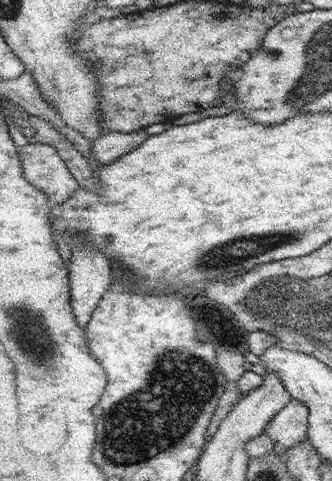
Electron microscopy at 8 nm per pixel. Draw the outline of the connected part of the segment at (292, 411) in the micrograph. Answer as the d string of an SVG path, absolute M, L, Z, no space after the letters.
M298 399L282 407L269 421L266 434L275 440L273 451L280 457L308 435L307 406Z

